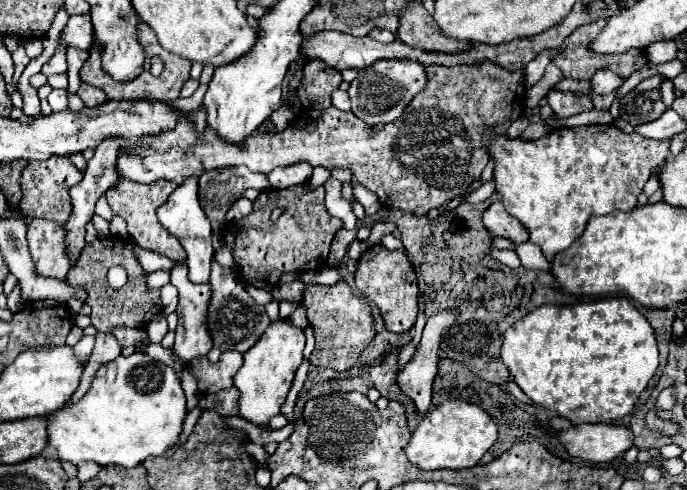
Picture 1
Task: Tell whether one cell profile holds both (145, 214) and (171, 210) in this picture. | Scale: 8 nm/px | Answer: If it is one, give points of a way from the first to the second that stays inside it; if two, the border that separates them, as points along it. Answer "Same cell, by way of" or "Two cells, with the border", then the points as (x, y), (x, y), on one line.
Two cells, with the border (178, 185), (171, 192), (167, 201), (157, 210), (157, 216), (162, 227), (165, 227), (166, 231), (174, 234), (184, 248)

